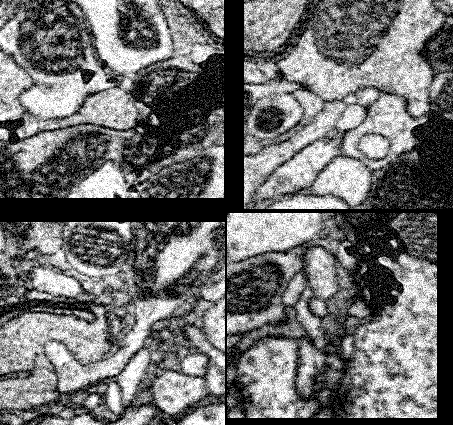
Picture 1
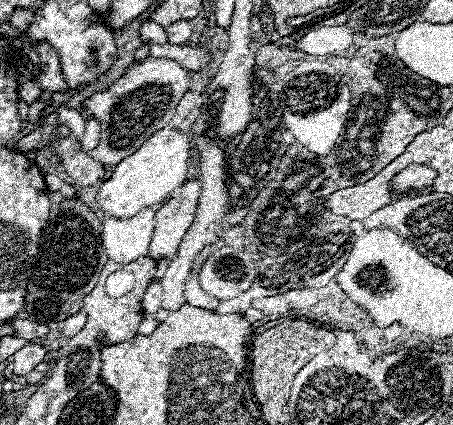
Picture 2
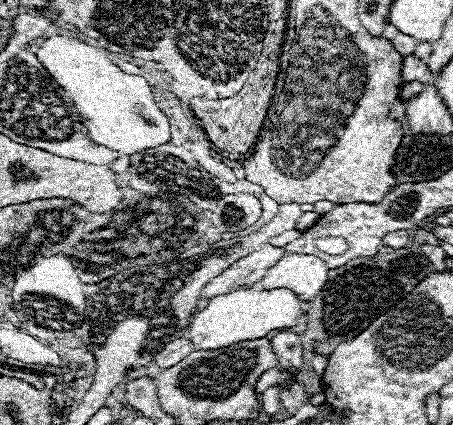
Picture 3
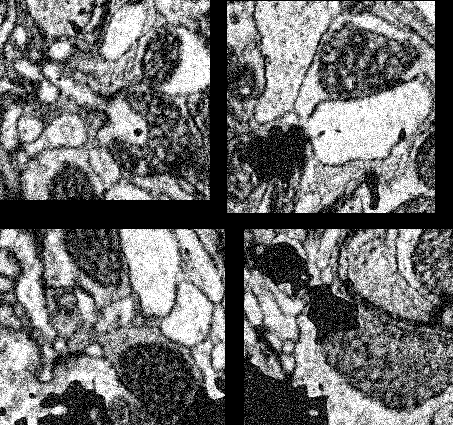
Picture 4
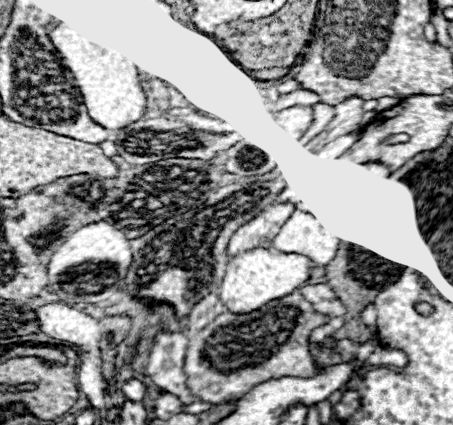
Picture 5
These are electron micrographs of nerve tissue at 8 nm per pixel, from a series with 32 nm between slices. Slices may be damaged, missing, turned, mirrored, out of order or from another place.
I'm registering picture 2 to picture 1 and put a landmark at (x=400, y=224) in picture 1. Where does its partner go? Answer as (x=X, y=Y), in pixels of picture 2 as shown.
(x=31, y=244)

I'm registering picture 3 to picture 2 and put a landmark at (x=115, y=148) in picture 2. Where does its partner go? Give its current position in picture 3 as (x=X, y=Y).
(x=252, y=354)

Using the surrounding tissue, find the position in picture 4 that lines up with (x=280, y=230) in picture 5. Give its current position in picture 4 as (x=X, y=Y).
(x=195, y=284)

